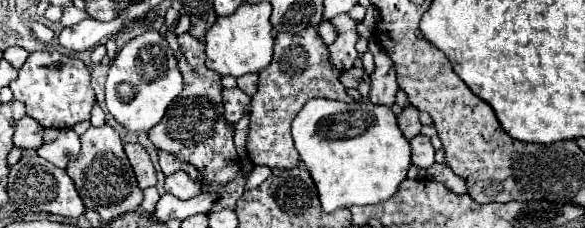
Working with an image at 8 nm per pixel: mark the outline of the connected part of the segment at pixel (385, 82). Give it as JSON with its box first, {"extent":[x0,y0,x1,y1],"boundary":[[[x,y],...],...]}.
{"extent":[368,40,398,106],"boundary":[[[370,40],[368,44],[370,52],[374,54],[376,60],[376,70],[374,74],[370,74],[370,94],[368,100],[372,104],[380,104],[380,106],[392,106],[396,92],[398,92],[398,84],[396,84],[396,74],[394,74],[394,66],[390,62],[390,58],[386,56],[386,52],[382,50],[382,46],[378,44],[378,40]]]}

